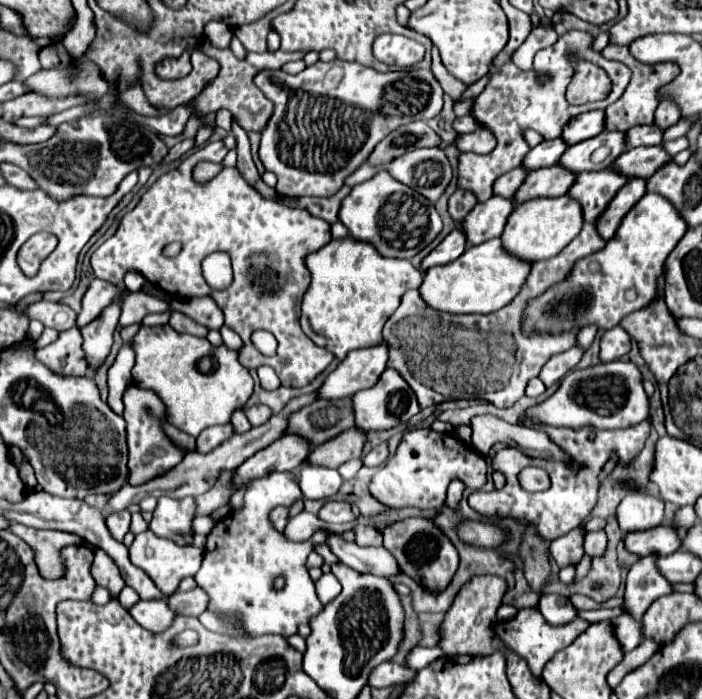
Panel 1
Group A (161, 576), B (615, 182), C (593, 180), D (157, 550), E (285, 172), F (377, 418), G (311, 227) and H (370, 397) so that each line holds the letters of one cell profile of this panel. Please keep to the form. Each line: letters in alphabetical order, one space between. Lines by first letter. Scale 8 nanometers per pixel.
A D
B C
E
F H
G

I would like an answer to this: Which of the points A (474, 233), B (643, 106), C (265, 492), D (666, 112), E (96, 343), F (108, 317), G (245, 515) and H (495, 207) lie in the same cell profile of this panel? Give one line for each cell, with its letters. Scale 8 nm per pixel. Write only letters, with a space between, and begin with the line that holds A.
A H
B
C G
D
E F

